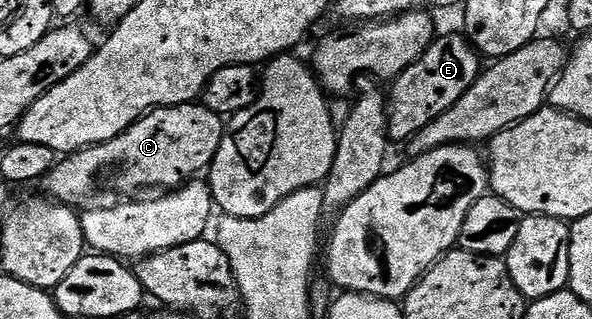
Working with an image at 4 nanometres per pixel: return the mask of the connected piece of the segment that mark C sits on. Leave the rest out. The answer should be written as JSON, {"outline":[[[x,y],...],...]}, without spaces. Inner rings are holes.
{"outline":[[[186,102],[180,106],[160,106],[138,118],[121,136],[60,157],[41,186],[56,203],[80,211],[117,206],[121,196],[138,195],[138,190],[150,186],[156,186],[159,192],[170,192],[210,167],[217,148],[221,148],[224,129],[224,119],[205,105]]]}

